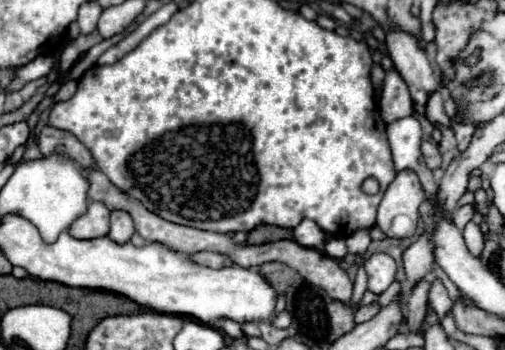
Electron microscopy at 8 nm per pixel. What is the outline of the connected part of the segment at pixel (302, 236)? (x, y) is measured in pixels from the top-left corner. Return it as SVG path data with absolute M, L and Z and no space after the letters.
M304 219L294 227L294 239L304 247L320 247L324 243L324 231L312 219Z

